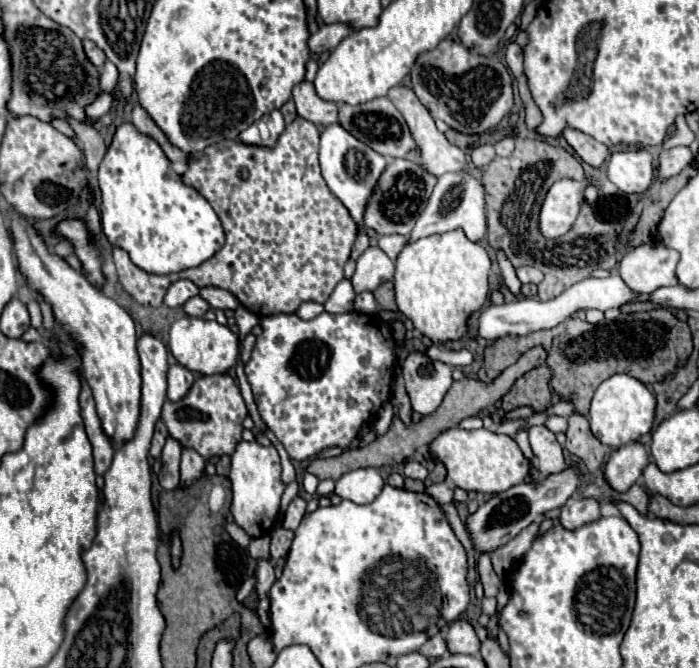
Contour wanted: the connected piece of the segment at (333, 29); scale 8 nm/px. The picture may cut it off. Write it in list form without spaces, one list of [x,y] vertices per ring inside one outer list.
[[[344,22],[336,24],[322,24],[316,34],[310,36],[308,46],[312,52],[332,52],[346,36],[350,36],[352,28]]]

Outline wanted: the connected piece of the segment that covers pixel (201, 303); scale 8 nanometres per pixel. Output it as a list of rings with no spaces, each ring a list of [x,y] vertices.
[[[200,296],[190,298],[190,300],[184,304],[184,312],[190,314],[190,316],[204,316],[204,314],[208,312],[208,308],[210,308],[210,304],[208,304],[204,298],[200,298]]]

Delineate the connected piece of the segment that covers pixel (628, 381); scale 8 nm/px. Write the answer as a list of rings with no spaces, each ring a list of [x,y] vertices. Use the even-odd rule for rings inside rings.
[[[614,374],[608,380],[604,380],[598,390],[594,392],[592,406],[590,406],[590,428],[594,436],[610,446],[610,448],[620,448],[626,446],[628,442],[638,440],[640,436],[648,434],[656,416],[656,398],[654,394],[636,378],[628,374]]]

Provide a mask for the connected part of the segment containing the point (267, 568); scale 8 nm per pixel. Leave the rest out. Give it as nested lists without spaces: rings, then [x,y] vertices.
[[[258,560],[258,582],[256,582],[256,598],[262,600],[268,596],[274,584],[274,564],[270,560]]]

